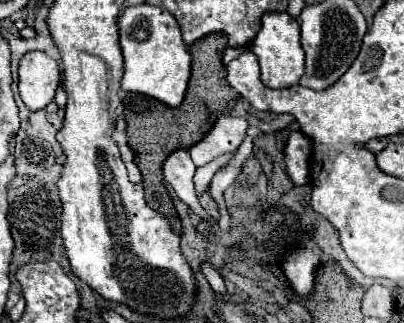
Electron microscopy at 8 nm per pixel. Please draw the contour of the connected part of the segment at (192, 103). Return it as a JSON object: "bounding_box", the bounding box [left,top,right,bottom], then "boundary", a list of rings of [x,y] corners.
{"bounding_box":[124,33,240,221],"boundary":[[[210,33],[202,39],[198,39],[194,45],[190,45],[192,55],[192,77],[188,83],[186,97],[180,107],[168,107],[156,99],[136,95],[134,99],[124,99],[124,117],[128,123],[128,145],[134,151],[134,163],[142,171],[142,185],[148,191],[148,203],[152,209],[160,211],[166,219],[174,221],[178,215],[174,211],[172,199],[168,197],[164,185],[162,185],[162,163],[170,153],[174,153],[178,147],[190,147],[198,139],[202,139],[208,133],[208,127],[212,127],[214,119],[212,115],[230,113],[236,101],[240,99],[240,93],[236,93],[228,81],[226,81],[226,67],[222,65],[222,55],[228,39],[224,33]]]}

